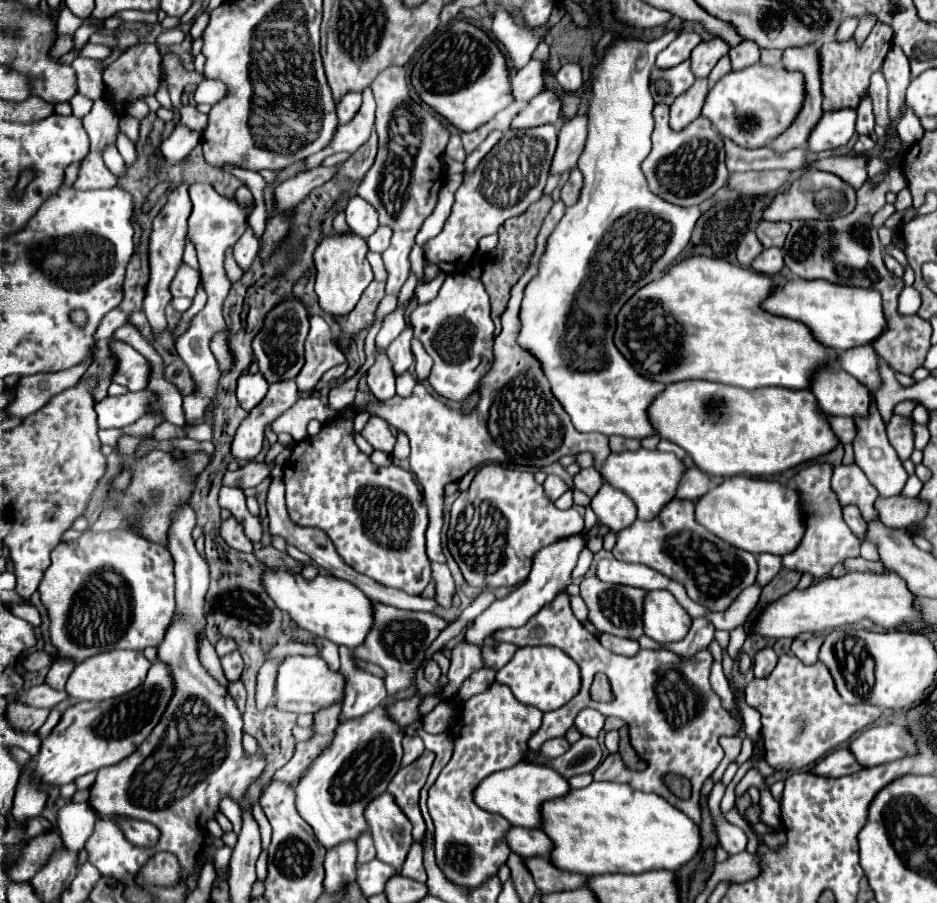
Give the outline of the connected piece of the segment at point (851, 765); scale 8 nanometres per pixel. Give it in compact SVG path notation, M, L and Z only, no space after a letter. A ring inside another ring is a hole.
M846 748L834 750L828 756L824 756L822 760L816 762L816 766L810 770L816 776L826 776L826 778L840 778L840 776L848 776L858 772L862 766L856 762L856 758L852 756L852 752L848 752Z

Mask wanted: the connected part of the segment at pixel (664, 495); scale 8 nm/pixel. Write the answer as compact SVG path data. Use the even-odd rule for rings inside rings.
M638 448L618 454L610 452L610 456L604 460L604 466L600 468L600 474L610 486L622 490L628 498L632 498L640 520L652 520L674 498L676 486L684 474L684 464L674 454Z

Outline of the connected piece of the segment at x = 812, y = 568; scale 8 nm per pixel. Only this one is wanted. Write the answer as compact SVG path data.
M828 462L810 464L794 476L796 488L800 492L800 502L804 502L804 510L808 510L808 530L804 532L800 546L792 554L784 556L784 566L800 572L810 572L814 578L824 578L834 564L860 556L860 540L852 534L852 530L848 530L842 518L842 506L836 498L836 492L830 488L830 476L832 464Z

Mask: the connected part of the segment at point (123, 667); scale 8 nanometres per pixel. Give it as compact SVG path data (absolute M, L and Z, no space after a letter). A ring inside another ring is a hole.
M134 650L102 652L92 658L86 658L82 664L78 664L72 670L66 684L66 692L70 698L76 698L76 700L94 700L94 702L110 700L138 688L144 682L148 668L150 668L150 662L144 658L142 652L134 652Z

